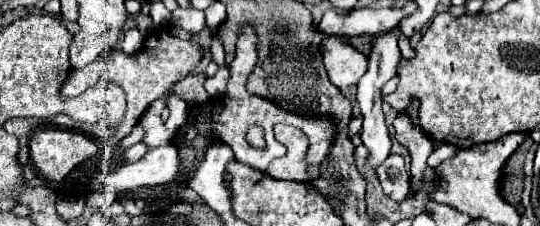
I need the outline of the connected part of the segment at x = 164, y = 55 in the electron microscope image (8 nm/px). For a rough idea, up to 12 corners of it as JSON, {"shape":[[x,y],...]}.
{"shape":[[154,29],[142,55],[104,53],[72,71],[76,97],[96,79],[118,81],[128,101],[120,135],[200,61],[196,41]]}

